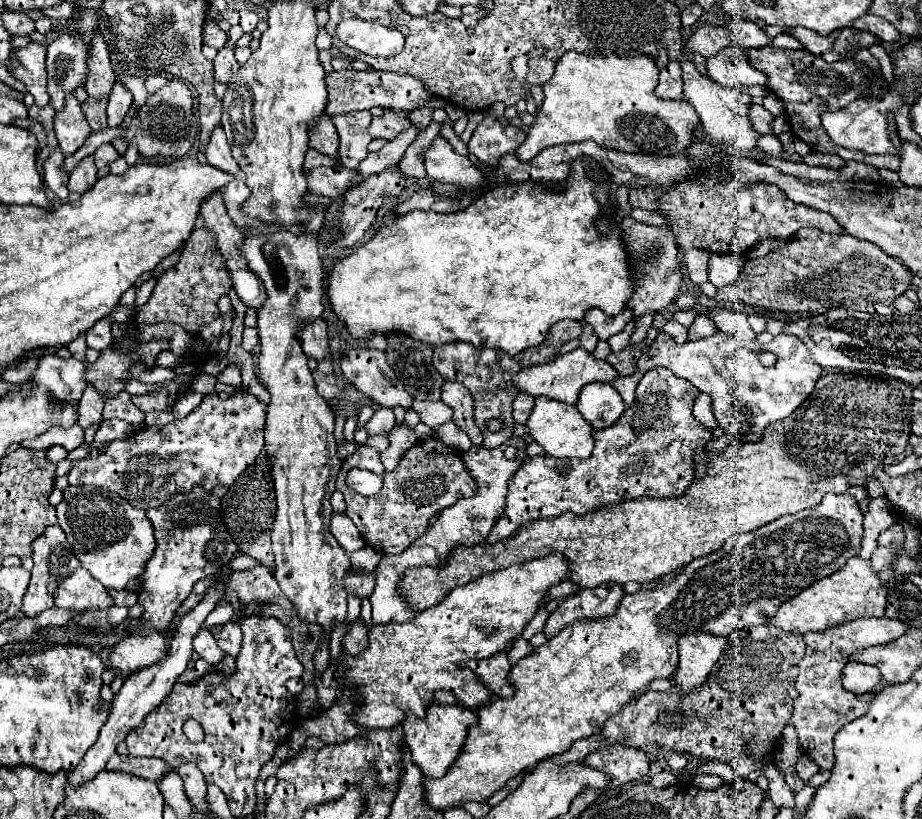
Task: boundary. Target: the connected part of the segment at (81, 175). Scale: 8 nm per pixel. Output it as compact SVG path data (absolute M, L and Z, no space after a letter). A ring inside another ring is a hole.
M84 157L76 165L76 169L70 173L68 189L76 191L76 193L86 193L96 183L96 171L98 169L94 167L94 157Z

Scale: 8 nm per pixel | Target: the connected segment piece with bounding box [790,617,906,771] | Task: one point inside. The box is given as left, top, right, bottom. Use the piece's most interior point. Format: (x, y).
(824, 706)

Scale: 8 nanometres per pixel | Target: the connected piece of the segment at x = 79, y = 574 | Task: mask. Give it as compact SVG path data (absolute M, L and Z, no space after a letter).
M78 567L62 585L56 589L56 607L70 609L76 613L110 609L114 605L112 597L84 567Z

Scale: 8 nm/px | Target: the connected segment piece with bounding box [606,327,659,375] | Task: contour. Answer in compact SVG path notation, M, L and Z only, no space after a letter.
M651 327L648 331L646 341L642 341L642 343L638 343L638 345L632 345L632 347L626 347L626 349L622 349L622 351L618 351L618 353L610 353L610 355L606 357L606 361L608 361L620 375L630 375L630 373L634 373L636 361L640 359L640 355L646 353L646 349L652 345L658 334L659 332L654 327Z

